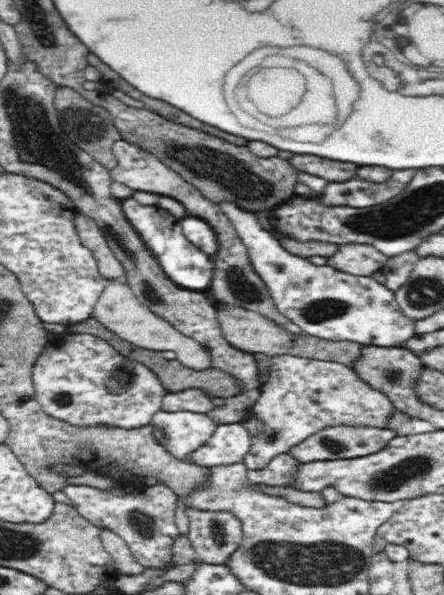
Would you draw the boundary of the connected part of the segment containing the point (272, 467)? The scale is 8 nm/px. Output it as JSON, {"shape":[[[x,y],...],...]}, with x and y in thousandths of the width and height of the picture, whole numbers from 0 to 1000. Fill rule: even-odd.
{"shape":[[[637,761],[637,765],[615,768],[610,778],[588,792],[556,788],[556,805],[565,812],[588,812],[588,815],[610,815],[610,818],[655,818],[660,795],[673,782],[678,778],[655,761]]]}

